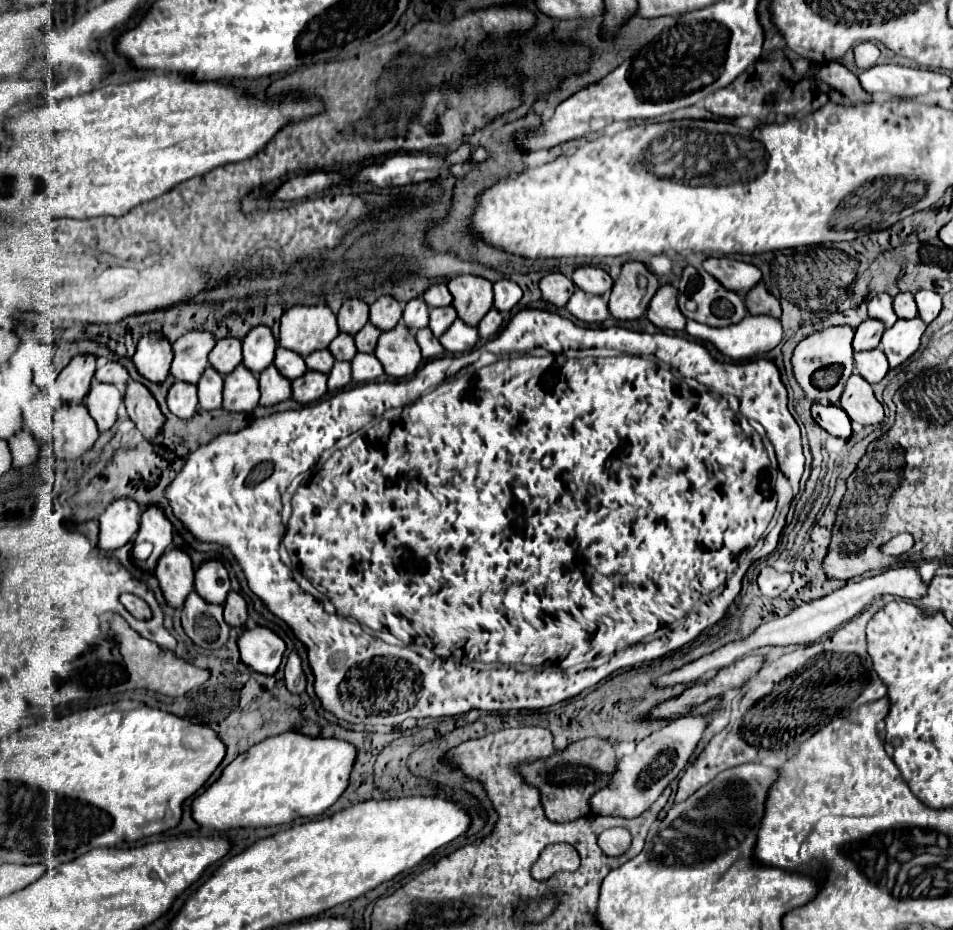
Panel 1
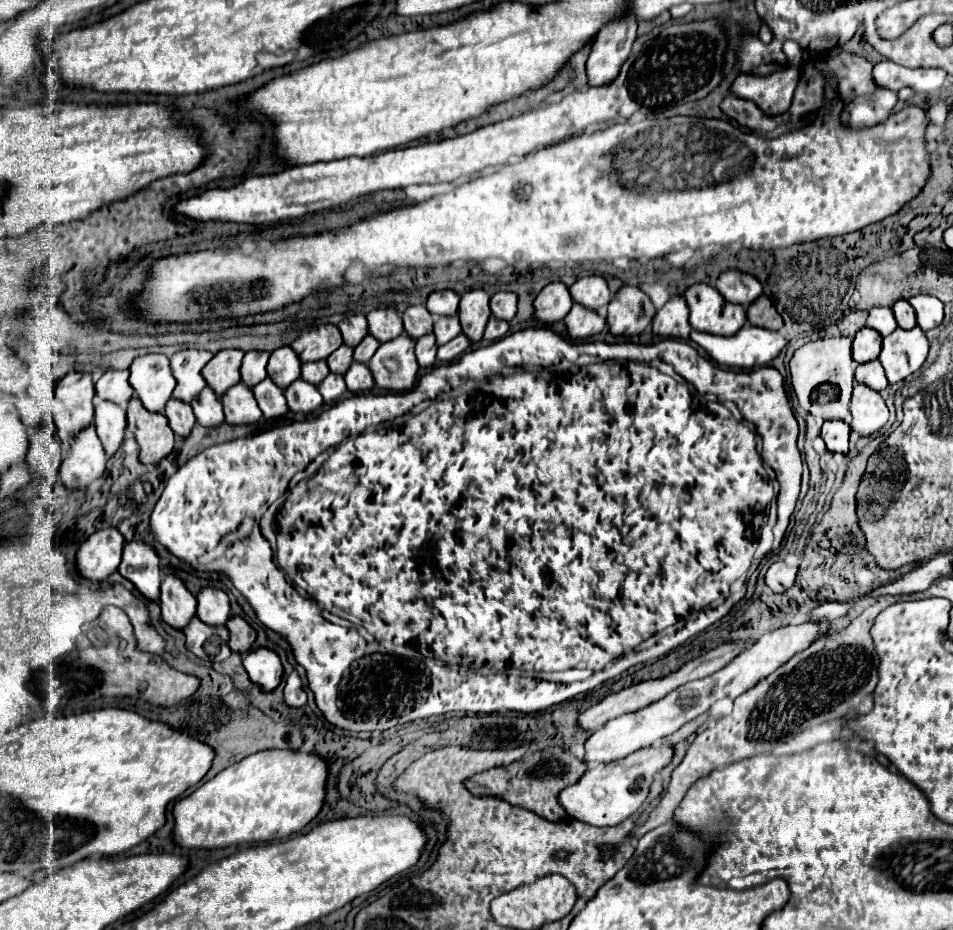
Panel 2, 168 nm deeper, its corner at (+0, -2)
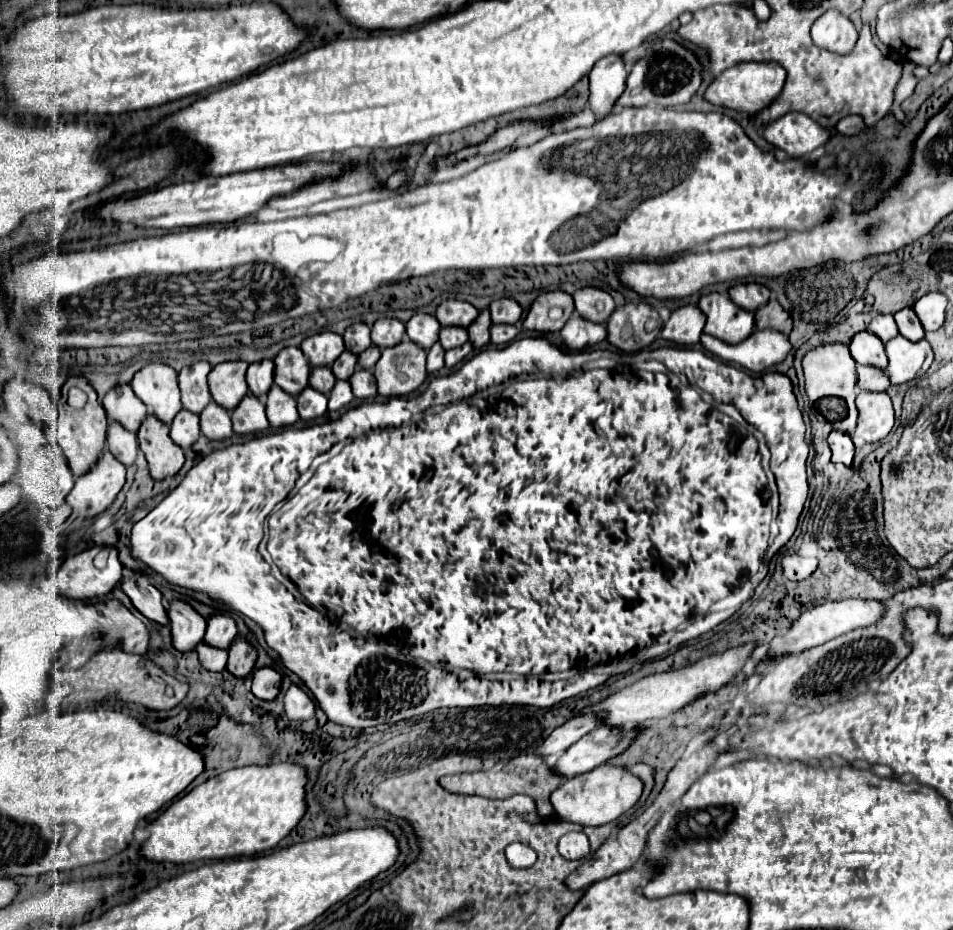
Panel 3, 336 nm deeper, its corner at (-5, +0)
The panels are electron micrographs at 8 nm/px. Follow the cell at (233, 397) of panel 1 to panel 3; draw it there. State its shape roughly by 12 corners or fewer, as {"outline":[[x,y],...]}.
{"outline":[[251,392],[231,412],[237,434],[269,428],[265,404]]}

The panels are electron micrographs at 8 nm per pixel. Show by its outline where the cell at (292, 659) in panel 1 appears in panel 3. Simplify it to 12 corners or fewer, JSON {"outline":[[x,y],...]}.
{"outline":[[297,684],[285,694],[285,714],[291,720],[309,720],[313,700]]}

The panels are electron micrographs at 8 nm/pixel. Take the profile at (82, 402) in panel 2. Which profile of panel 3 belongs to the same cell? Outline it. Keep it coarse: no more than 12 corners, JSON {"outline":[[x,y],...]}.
{"outline":[[85,376],[71,386],[87,394],[85,408],[59,404],[57,442],[75,476],[97,462],[107,418]]}

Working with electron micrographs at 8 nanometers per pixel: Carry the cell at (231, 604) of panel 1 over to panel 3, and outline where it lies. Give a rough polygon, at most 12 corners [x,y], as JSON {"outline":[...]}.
{"outline":[[237,636],[229,646],[227,670],[245,678],[253,672],[257,650]]}

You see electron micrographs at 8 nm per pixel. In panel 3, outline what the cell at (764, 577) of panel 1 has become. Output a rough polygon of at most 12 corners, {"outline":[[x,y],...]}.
{"outline":[[787,554],[781,560],[787,580],[803,580],[815,572],[817,558]]}

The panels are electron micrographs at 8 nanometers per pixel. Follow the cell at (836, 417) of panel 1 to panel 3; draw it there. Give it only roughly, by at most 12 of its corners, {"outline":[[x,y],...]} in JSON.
{"outline":[[833,430],[827,442],[833,462],[851,466],[855,446],[849,434]]}

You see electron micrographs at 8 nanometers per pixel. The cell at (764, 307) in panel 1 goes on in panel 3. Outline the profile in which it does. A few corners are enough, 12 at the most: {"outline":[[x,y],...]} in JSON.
{"outline":[[775,298],[755,312],[759,330],[791,332],[791,318]]}

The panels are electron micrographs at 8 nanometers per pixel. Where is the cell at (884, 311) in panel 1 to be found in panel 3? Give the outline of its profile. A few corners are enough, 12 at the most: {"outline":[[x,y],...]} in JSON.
{"outline":[[879,314],[869,324],[869,332],[883,342],[899,334],[891,314]]}

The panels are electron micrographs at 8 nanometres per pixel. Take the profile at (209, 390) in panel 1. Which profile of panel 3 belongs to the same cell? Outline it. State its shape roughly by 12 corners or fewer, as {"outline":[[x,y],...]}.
{"outline":[[209,402],[201,432],[209,440],[233,434],[229,410]]}

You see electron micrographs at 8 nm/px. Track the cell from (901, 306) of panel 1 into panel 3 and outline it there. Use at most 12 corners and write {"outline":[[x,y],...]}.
{"outline":[[911,308],[893,316],[899,334],[917,342],[925,336],[919,318]]}

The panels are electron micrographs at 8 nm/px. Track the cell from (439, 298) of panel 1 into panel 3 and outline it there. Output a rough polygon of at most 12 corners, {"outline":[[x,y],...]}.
{"outline":[[443,300],[435,312],[441,326],[473,322],[477,308],[463,300]]}

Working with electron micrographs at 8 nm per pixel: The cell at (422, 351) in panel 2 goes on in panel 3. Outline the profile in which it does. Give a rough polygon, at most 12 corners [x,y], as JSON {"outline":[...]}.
{"outline":[[435,342],[427,350],[427,372],[443,368],[443,346]]}

